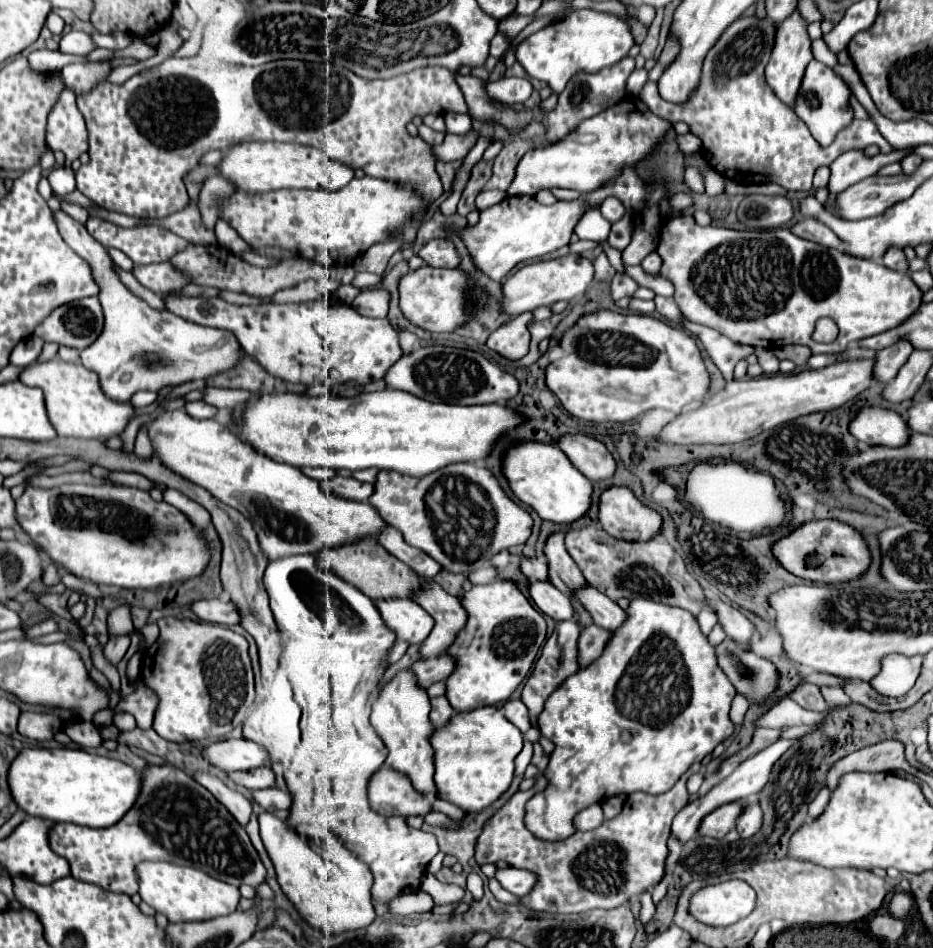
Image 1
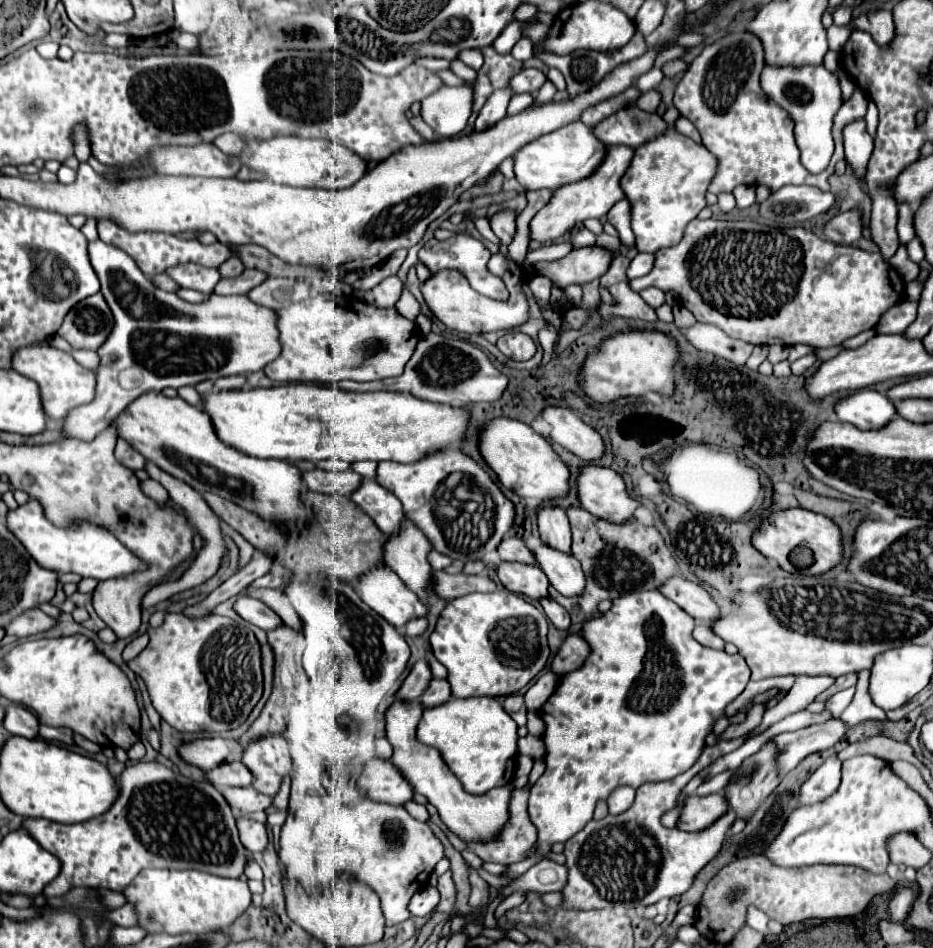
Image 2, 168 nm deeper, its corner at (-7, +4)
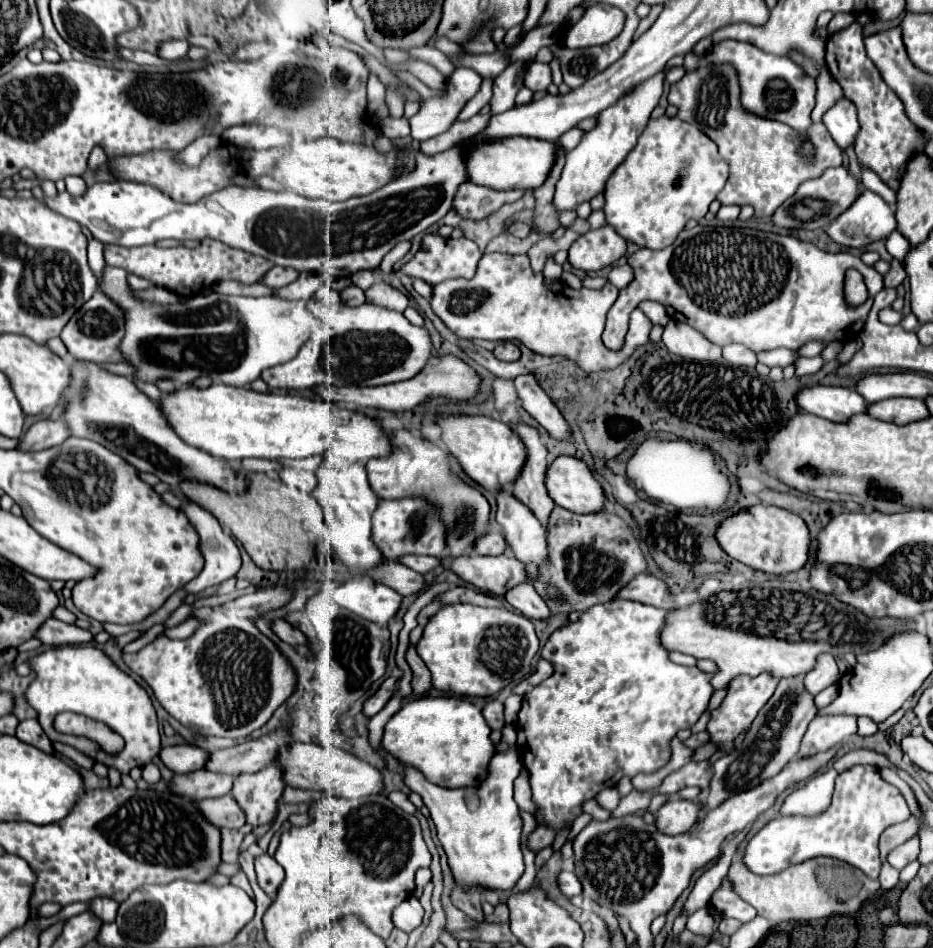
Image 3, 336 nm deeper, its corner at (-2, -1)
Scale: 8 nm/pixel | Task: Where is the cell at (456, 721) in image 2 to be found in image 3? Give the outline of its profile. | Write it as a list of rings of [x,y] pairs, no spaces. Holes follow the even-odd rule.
[[[419,696],[411,702],[405,702],[399,712],[395,712],[383,728],[381,744],[383,748],[397,758],[403,766],[419,770],[429,782],[443,788],[463,788],[469,784],[479,784],[485,778],[487,764],[495,752],[493,742],[489,740],[491,728],[481,716],[481,708],[473,702],[457,696]]]

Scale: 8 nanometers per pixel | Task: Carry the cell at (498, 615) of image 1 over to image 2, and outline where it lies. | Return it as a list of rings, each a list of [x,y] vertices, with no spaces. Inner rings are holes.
[[[508,589],[452,599],[442,611],[430,643],[436,659],[448,669],[452,695],[460,699],[518,693],[546,669],[550,657],[544,611]]]

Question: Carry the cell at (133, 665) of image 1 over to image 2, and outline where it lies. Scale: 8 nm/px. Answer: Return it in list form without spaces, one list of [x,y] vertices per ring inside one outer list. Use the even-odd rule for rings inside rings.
[[[147,633],[140,635],[140,637],[136,637],[136,639],[132,639],[128,645],[124,648],[122,652],[123,660],[128,663],[128,661],[132,661],[146,645],[148,645],[149,636]]]

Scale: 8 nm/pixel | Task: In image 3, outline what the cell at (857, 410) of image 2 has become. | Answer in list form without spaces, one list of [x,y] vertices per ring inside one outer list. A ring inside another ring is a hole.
[[[807,386],[795,394],[795,402],[801,410],[815,414],[831,422],[849,420],[855,414],[867,412],[867,402],[849,388],[841,386]]]

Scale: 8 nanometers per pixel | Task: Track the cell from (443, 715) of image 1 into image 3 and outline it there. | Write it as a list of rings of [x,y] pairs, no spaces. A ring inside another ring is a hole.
[[[409,644],[407,652],[405,652],[405,660],[407,660],[407,664],[409,664],[411,672],[413,672],[413,680],[411,680],[413,694],[415,694],[415,696],[421,696],[421,694],[429,692],[429,688],[431,688],[429,670],[425,670],[425,664],[423,664],[423,660],[417,656],[413,644]]]

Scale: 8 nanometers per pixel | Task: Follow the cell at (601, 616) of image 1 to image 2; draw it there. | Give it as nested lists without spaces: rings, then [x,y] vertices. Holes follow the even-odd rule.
[[[546,545],[534,551],[540,569],[550,579],[552,587],[560,591],[566,597],[582,595],[586,589],[586,575],[582,571],[582,565],[572,555],[562,555],[560,551],[554,551]]]

